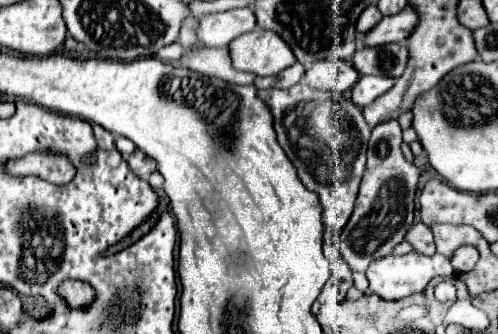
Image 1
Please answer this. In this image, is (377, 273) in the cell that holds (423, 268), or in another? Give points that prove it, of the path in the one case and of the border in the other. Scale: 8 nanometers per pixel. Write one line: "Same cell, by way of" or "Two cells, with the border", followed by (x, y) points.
Same cell, by way of (400, 272)

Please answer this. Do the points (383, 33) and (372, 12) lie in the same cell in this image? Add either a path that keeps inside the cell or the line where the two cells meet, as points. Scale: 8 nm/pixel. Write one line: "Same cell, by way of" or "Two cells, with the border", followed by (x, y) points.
Two cells, with the border (360, 38), (370, 33), (371, 29), (374, 29), (375, 25), (378, 25), (384, 16)

